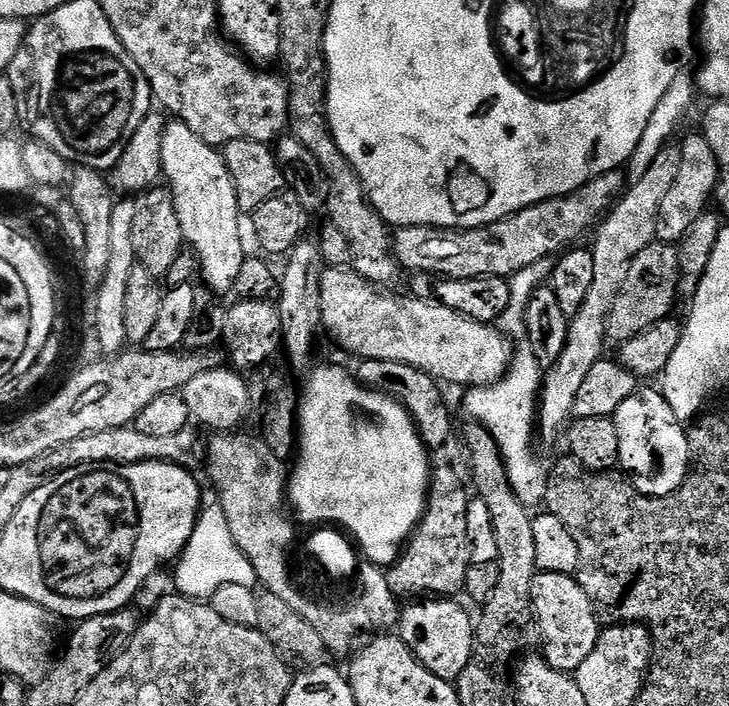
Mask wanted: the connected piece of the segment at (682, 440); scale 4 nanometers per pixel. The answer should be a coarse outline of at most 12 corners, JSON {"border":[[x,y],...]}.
{"border":[[663,391],[618,406],[619,467],[675,496],[694,448]]}

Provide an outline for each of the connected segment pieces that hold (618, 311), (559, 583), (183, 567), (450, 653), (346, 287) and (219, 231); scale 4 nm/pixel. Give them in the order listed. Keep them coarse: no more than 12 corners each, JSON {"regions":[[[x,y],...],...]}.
{"regions":[[[676,244],[634,258],[614,305],[621,337],[673,315],[682,284]],[[540,572],[544,659],[576,673],[602,631],[575,575]],[[228,517],[197,519],[174,568],[179,595],[204,598],[222,586],[252,588]],[[452,598],[403,609],[398,635],[438,678],[459,681],[474,620]],[[327,271],[326,328],[356,358],[484,388],[513,341],[431,298]],[[167,125],[168,179],[185,241],[216,292],[246,259],[223,155]]]}

